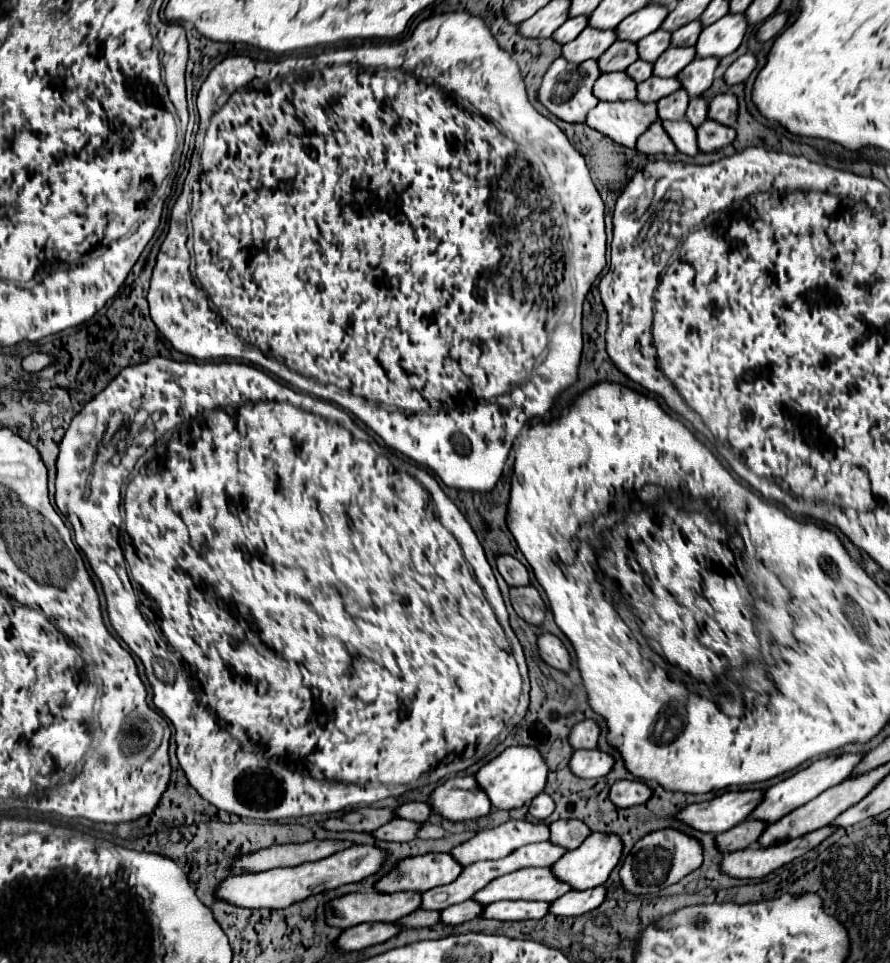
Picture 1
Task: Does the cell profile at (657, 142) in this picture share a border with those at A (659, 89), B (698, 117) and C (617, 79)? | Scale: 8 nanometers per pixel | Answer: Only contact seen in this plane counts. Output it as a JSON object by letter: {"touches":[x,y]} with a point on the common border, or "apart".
{"A":"apart","B":"apart","C":"apart"}

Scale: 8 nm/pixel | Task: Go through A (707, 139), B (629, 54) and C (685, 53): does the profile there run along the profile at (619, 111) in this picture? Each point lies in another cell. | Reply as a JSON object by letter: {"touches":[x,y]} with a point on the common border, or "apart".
{"A":"apart","B":"apart","C":"apart"}

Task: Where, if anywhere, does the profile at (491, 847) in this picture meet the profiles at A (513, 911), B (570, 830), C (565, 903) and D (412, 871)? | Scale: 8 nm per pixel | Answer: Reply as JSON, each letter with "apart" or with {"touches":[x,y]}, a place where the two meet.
{"A":"apart","B":{"touches":[548,831]},"C":"apart","D":{"touches":[454,860]}}

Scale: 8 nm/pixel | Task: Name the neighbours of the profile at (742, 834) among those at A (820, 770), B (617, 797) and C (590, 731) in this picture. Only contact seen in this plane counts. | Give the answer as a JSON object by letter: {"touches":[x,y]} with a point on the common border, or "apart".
{"A":{"touches":[758,820]},"B":"apart","C":"apart"}

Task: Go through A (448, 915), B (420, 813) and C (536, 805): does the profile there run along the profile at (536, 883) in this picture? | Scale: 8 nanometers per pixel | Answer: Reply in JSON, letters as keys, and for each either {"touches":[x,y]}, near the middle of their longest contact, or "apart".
{"A":{"touches":[477,902]},"B":"apart","C":"apart"}

